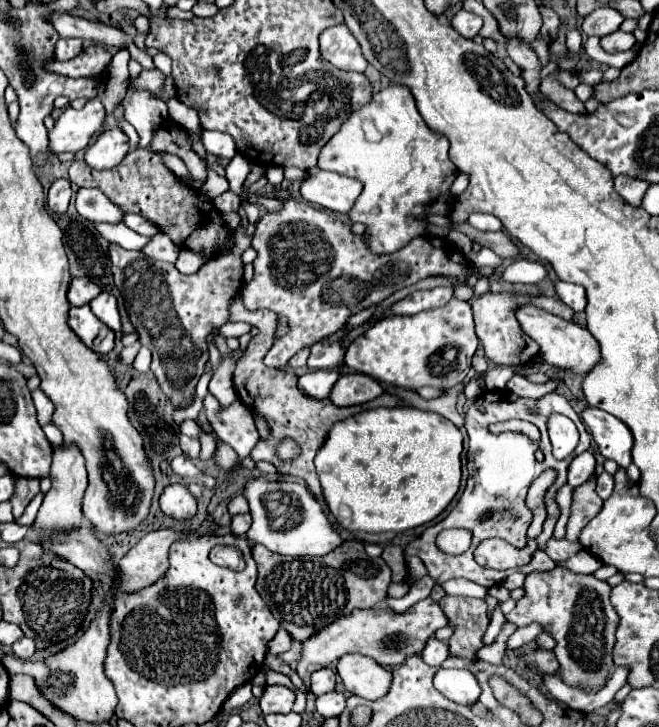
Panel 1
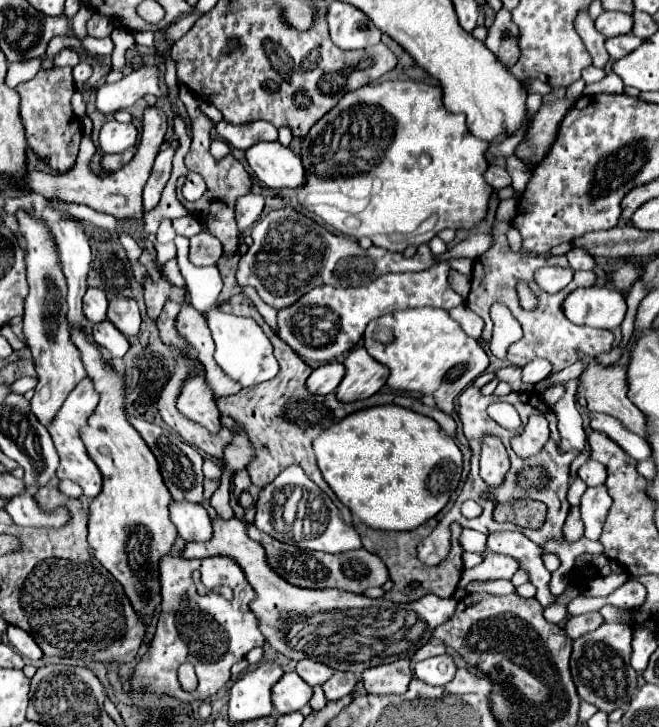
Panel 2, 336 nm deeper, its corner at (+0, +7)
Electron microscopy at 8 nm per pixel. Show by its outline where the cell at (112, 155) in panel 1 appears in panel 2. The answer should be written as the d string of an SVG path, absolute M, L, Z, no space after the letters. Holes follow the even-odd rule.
M107 121L99 135L99 145L105 153L121 153L129 147L133 147L137 141L137 129L133 123L119 123L119 121Z

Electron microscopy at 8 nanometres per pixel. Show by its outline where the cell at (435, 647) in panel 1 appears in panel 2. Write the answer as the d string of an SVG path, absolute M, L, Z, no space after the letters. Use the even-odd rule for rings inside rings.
M449 653L419 661L415 665L415 677L427 685L433 685L433 687L449 683L455 677L455 671L457 671L457 667Z

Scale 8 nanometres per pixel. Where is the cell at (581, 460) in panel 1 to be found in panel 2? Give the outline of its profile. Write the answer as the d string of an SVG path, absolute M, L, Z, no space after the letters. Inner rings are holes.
M587 459L579 469L579 477L587 483L587 487L597 487L597 485L605 483L607 471L605 471L605 467L601 463L597 463L593 459Z

